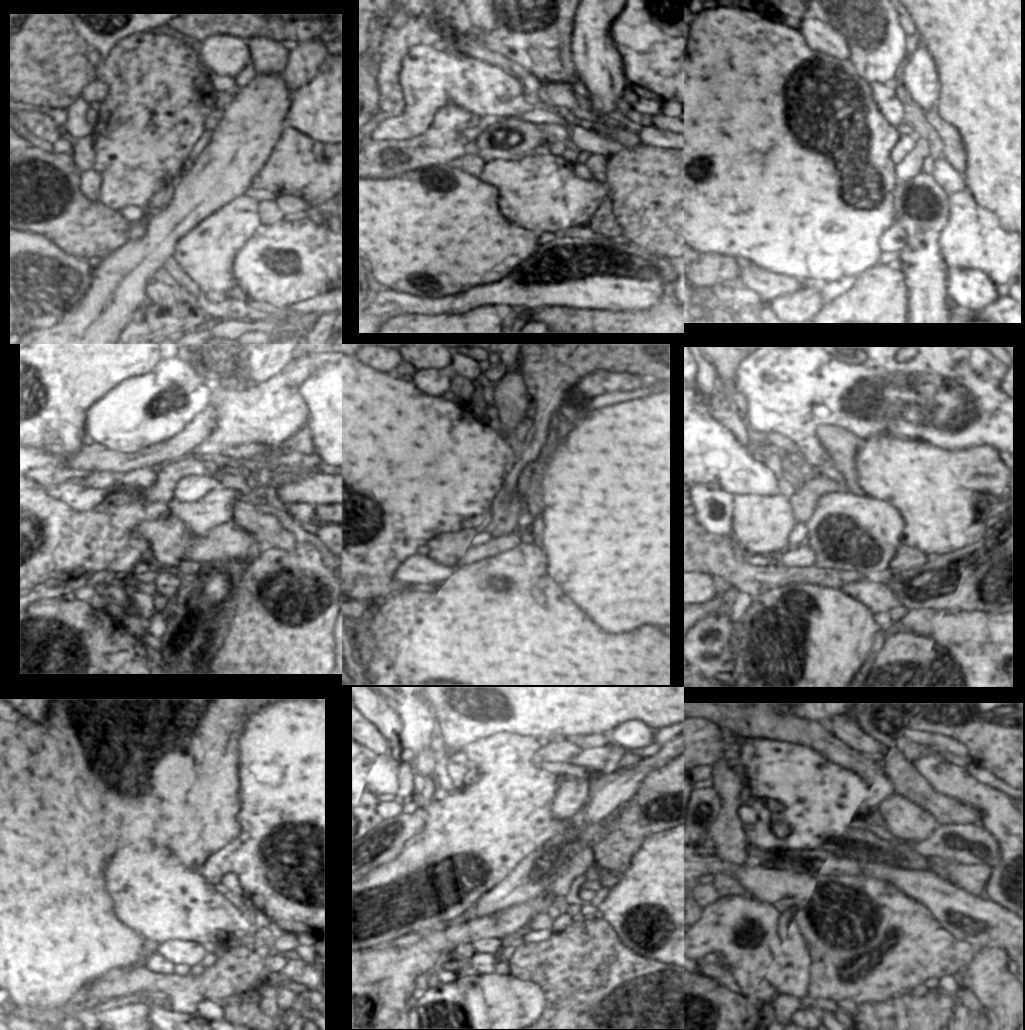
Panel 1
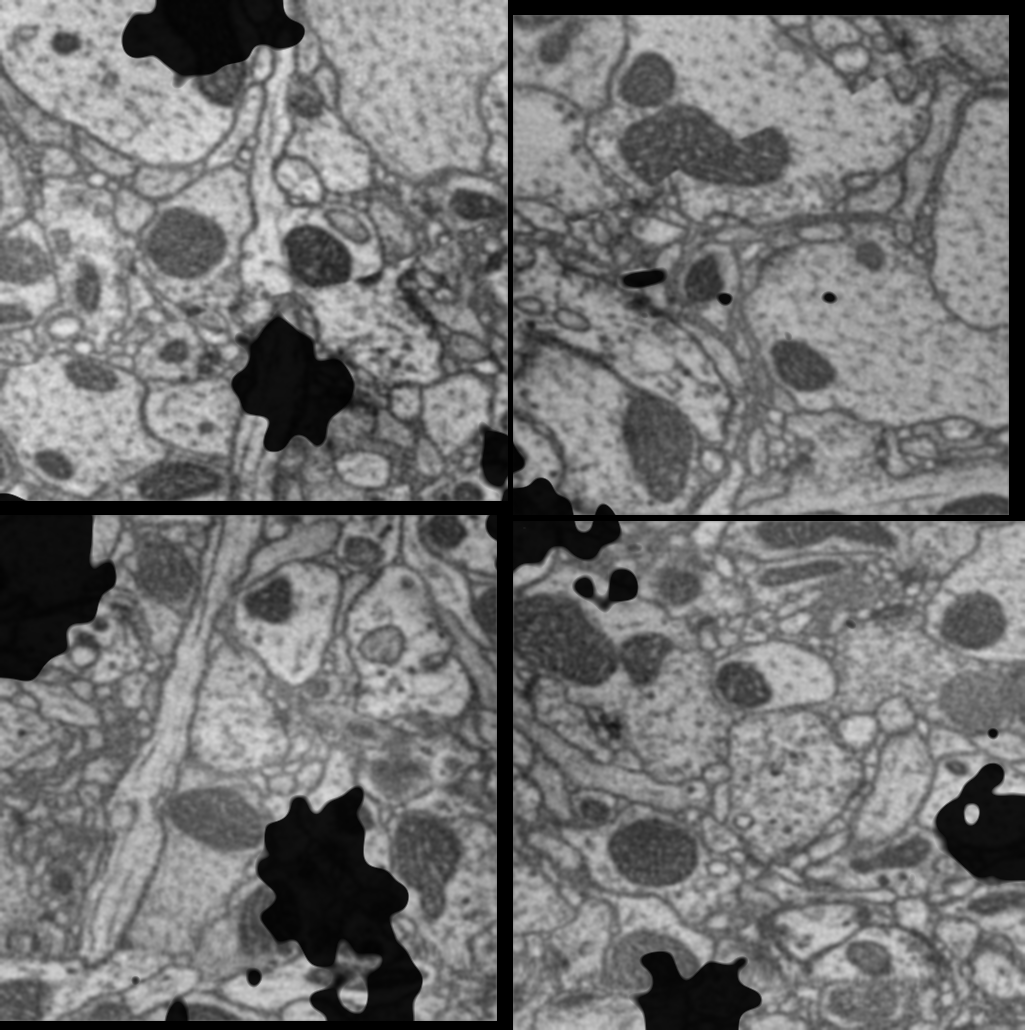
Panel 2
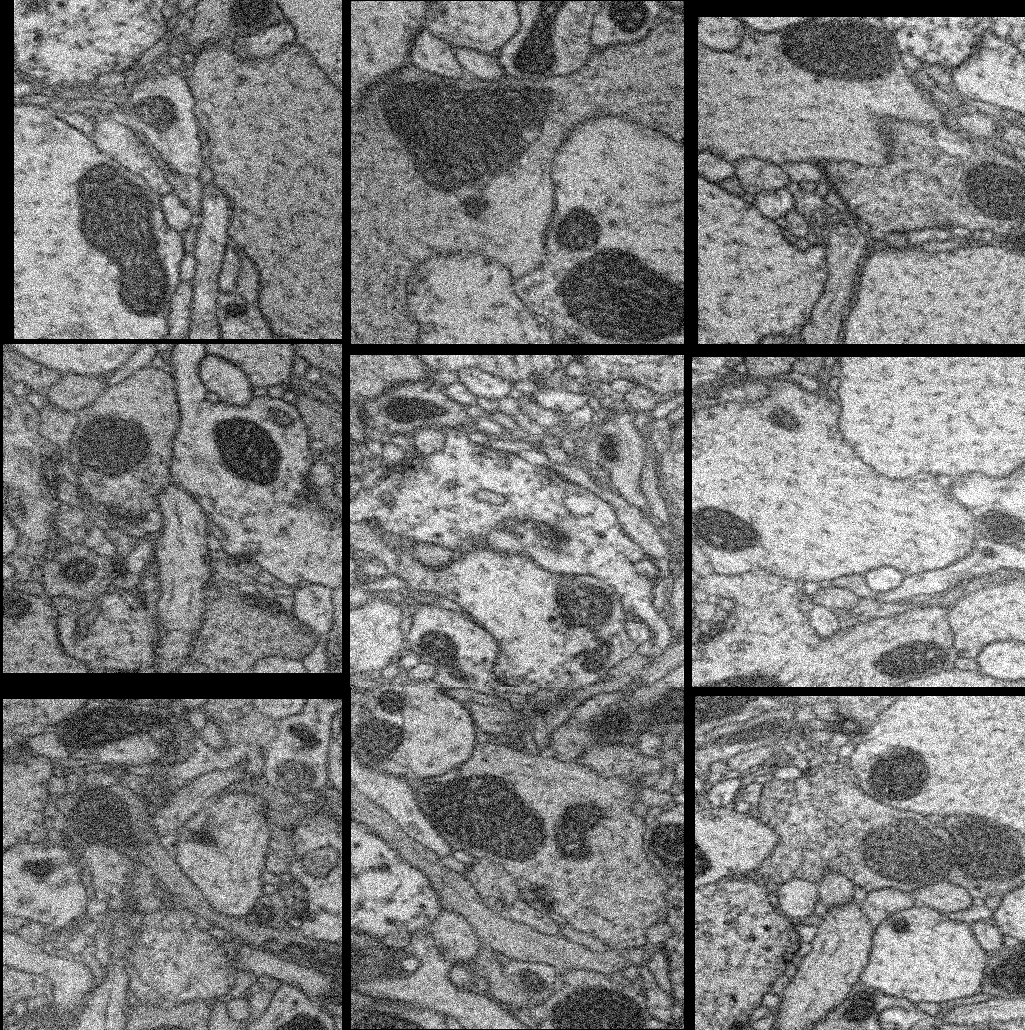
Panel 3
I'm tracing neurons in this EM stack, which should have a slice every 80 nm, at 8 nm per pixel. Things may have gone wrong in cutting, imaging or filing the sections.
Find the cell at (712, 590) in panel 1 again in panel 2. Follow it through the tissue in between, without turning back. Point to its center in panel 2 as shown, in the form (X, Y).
(364, 468)

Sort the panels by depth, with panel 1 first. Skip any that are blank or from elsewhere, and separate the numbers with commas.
1, 3, 2

